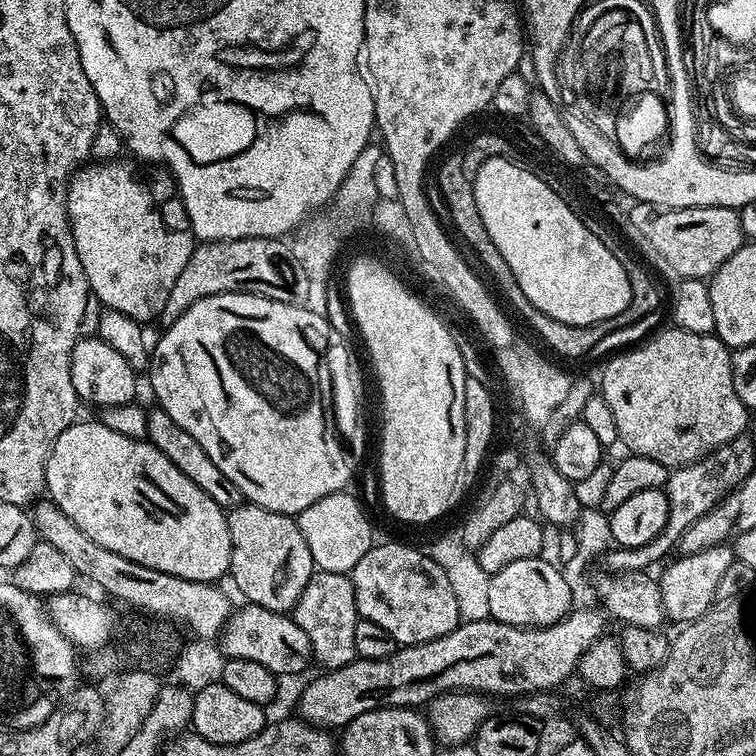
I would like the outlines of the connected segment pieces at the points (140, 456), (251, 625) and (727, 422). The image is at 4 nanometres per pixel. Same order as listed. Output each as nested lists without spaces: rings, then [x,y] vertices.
[[[92,420],[85,424],[71,424],[66,430],[62,430],[62,434],[58,434],[48,460],[44,463],[44,486],[50,499],[59,506],[62,514],[66,514],[66,518],[70,518],[70,522],[74,522],[74,526],[78,526],[78,530],[82,530],[82,534],[86,534],[86,538],[94,538],[98,546],[106,546],[106,550],[114,550],[114,554],[122,554],[122,558],[130,558],[130,562],[138,562],[142,566],[150,566],[150,570],[162,570],[162,574],[174,574],[187,580],[219,581],[219,576],[229,571],[228,563],[232,553],[225,509],[220,508],[218,502],[211,500],[202,490],[198,490],[198,486],[194,486],[194,482],[190,482],[190,478],[186,478],[186,474],[182,474],[182,470],[178,470],[178,466],[174,466],[174,462],[170,462],[170,458],[166,458],[162,450],[149,444],[147,439],[135,440],[126,438],[126,434],[114,434],[110,426]]]
[[[245,603],[243,607],[237,607],[228,617],[218,637],[218,645],[227,659],[250,658],[250,662],[258,662],[260,665],[266,666],[266,670],[273,672],[277,678],[296,676],[299,672],[306,671],[308,667],[313,667],[310,638],[306,638],[306,630],[302,630],[302,626],[298,626],[291,615],[266,610],[257,604]]]
[[[667,326],[661,332],[653,334],[649,340],[641,342],[637,348],[628,348],[625,352],[620,352],[617,356],[612,356],[604,364],[604,373],[598,380],[598,392],[606,398],[606,406],[610,406],[610,414],[614,414],[614,426],[618,426],[620,435],[619,443],[628,447],[629,453],[646,458],[654,458],[654,462],[662,462],[669,470],[681,468],[684,464],[693,464],[696,460],[701,460],[709,452],[716,451],[724,444],[729,444],[734,438],[745,435],[748,424],[750,410],[738,398],[738,390],[734,388],[734,374],[732,373],[732,352],[714,334],[694,334],[690,330],[682,330],[675,326]]]

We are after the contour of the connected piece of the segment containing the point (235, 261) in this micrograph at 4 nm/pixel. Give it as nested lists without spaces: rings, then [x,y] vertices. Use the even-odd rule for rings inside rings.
[[[251,236],[237,240],[209,240],[193,247],[190,262],[178,274],[170,298],[161,310],[158,320],[161,325],[173,324],[194,302],[207,296],[217,296],[227,292],[245,292],[274,302],[303,305],[307,298],[307,280],[300,265],[300,256],[284,245],[285,241],[270,236]]]

